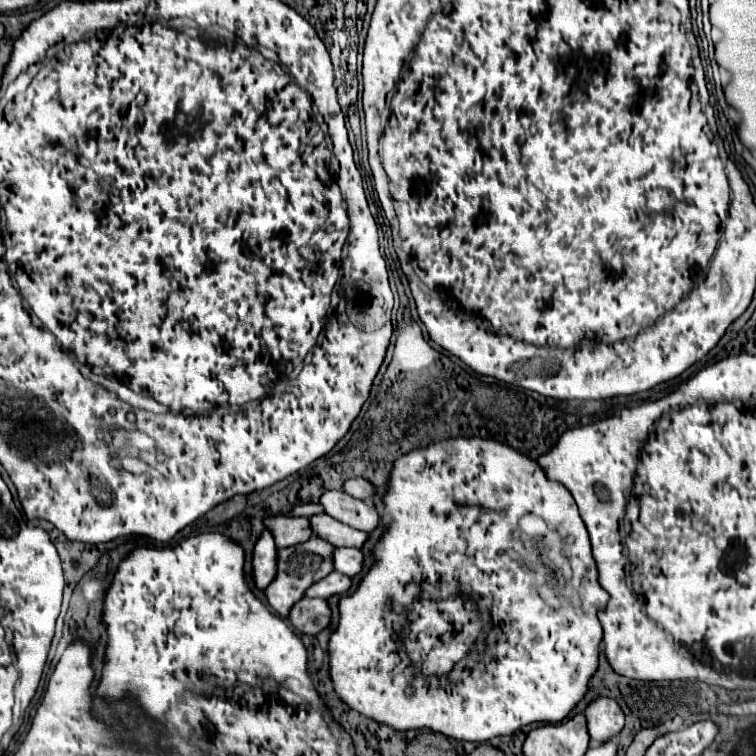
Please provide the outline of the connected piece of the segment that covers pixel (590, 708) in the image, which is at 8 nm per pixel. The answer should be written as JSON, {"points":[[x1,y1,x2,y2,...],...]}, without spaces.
{"points":[[597,697,585,709,587,729,591,735,591,743,599,745,613,739,623,729,623,711,617,701,609,697]]}

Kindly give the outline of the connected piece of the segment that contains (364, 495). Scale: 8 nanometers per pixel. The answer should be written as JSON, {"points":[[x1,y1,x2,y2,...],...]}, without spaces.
{"points":[[361,477,345,481,343,491,347,491,349,495,353,495,357,499,369,499,369,497,373,497,377,493,375,485,371,481,367,481,367,479,361,479]]}

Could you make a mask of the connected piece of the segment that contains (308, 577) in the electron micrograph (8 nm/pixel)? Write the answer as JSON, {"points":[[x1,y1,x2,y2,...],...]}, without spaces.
{"points":[[313,537,313,539,305,541,305,543,299,543,299,545,287,547,287,549,279,549,277,579,271,583,269,589,265,589,265,595,267,595,269,605,277,611,277,615,281,619,285,619,285,621,289,619,289,613,291,613,293,605,303,599,305,591,313,583,325,579,327,575,331,575,335,571,335,567,333,567,333,551,335,551,335,547,329,541,321,539,321,537]]}

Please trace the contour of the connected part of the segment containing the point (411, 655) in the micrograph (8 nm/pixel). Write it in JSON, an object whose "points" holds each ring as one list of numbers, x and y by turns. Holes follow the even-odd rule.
{"points":[[447,439,447,441,433,443,427,449,419,449,419,451,413,451,409,455,403,455,403,457,399,457,393,463,393,471,391,471,391,479,389,479,389,493,385,495,385,519,389,521,389,531,381,537,381,541,373,549,373,553,377,557,377,563,369,569,369,573,365,575,365,579,359,585,359,589,355,593,351,593,351,595,345,595,339,601,339,627,333,631,333,635,329,639,329,651,331,651,331,671,329,673,331,673,333,685,335,685,335,691,339,693,339,697,349,707,357,709,361,715,367,715,367,717,371,717,371,719,375,719,379,723,391,725,391,727,395,727,399,731,429,727,429,729,439,731,439,733,443,733,447,737,455,737,455,739,463,739,463,741,489,741,489,739,493,739,497,735,509,735,509,733,517,731,521,725,535,723,535,721,547,721,547,723,563,721,567,717,567,713,575,707,575,703,585,695,587,681,589,681,589,677,597,669,599,641,603,637,603,629,601,629,601,623,597,619,597,611,601,607,605,607,607,601,609,601,609,595,597,583,597,569,595,569,595,561,591,557,589,535,587,535,587,529,585,529,581,517,579,517,577,505,575,505,573,497,569,495,569,491,565,491,565,487,561,487,559,483,547,481,545,479,545,473,541,471,541,467,539,467,537,461,533,461,533,459,517,453,515,449,511,449,511,447,503,445,503,443,497,443,497,441,491,441,491,439],[527,513,533,513,533,515,541,517,551,531,559,533,561,553,567,559,565,571,569,573,569,577,563,577,563,573,553,571,553,577,531,581,531,577,529,577,531,573,529,571,523,571,521,559,513,559,509,555,509,551,515,551,515,553,521,551,519,545,513,539,513,529,517,527,517,521,523,515,527,515],[393,581,399,583,397,593,393,589],[409,583,420,583,423,588,426,587,427,593,425,595,417,595,417,593,409,593,407,591,407,597,413,599,413,603,411,601,405,601,403,589],[429,591,433,598,439,599,440,596,445,601,441,601,441,599,439,601,429,599],[481,611,489,611,489,617,491,617,493,625,497,627,497,631,495,631,497,643,493,643,493,645,487,645,485,643,485,639,489,637,489,627,483,625,483,619,481,619,483,613],[473,639,477,639,479,643,473,645],[473,649,484,654,475,656,477,654,472,653,469,659,465,659,465,667,463,669,467,669,467,671,451,673,451,669,463,657,467,657],[407,685,413,685,415,687,415,691,417,691,415,697,407,697,405,695,405,687]]}

